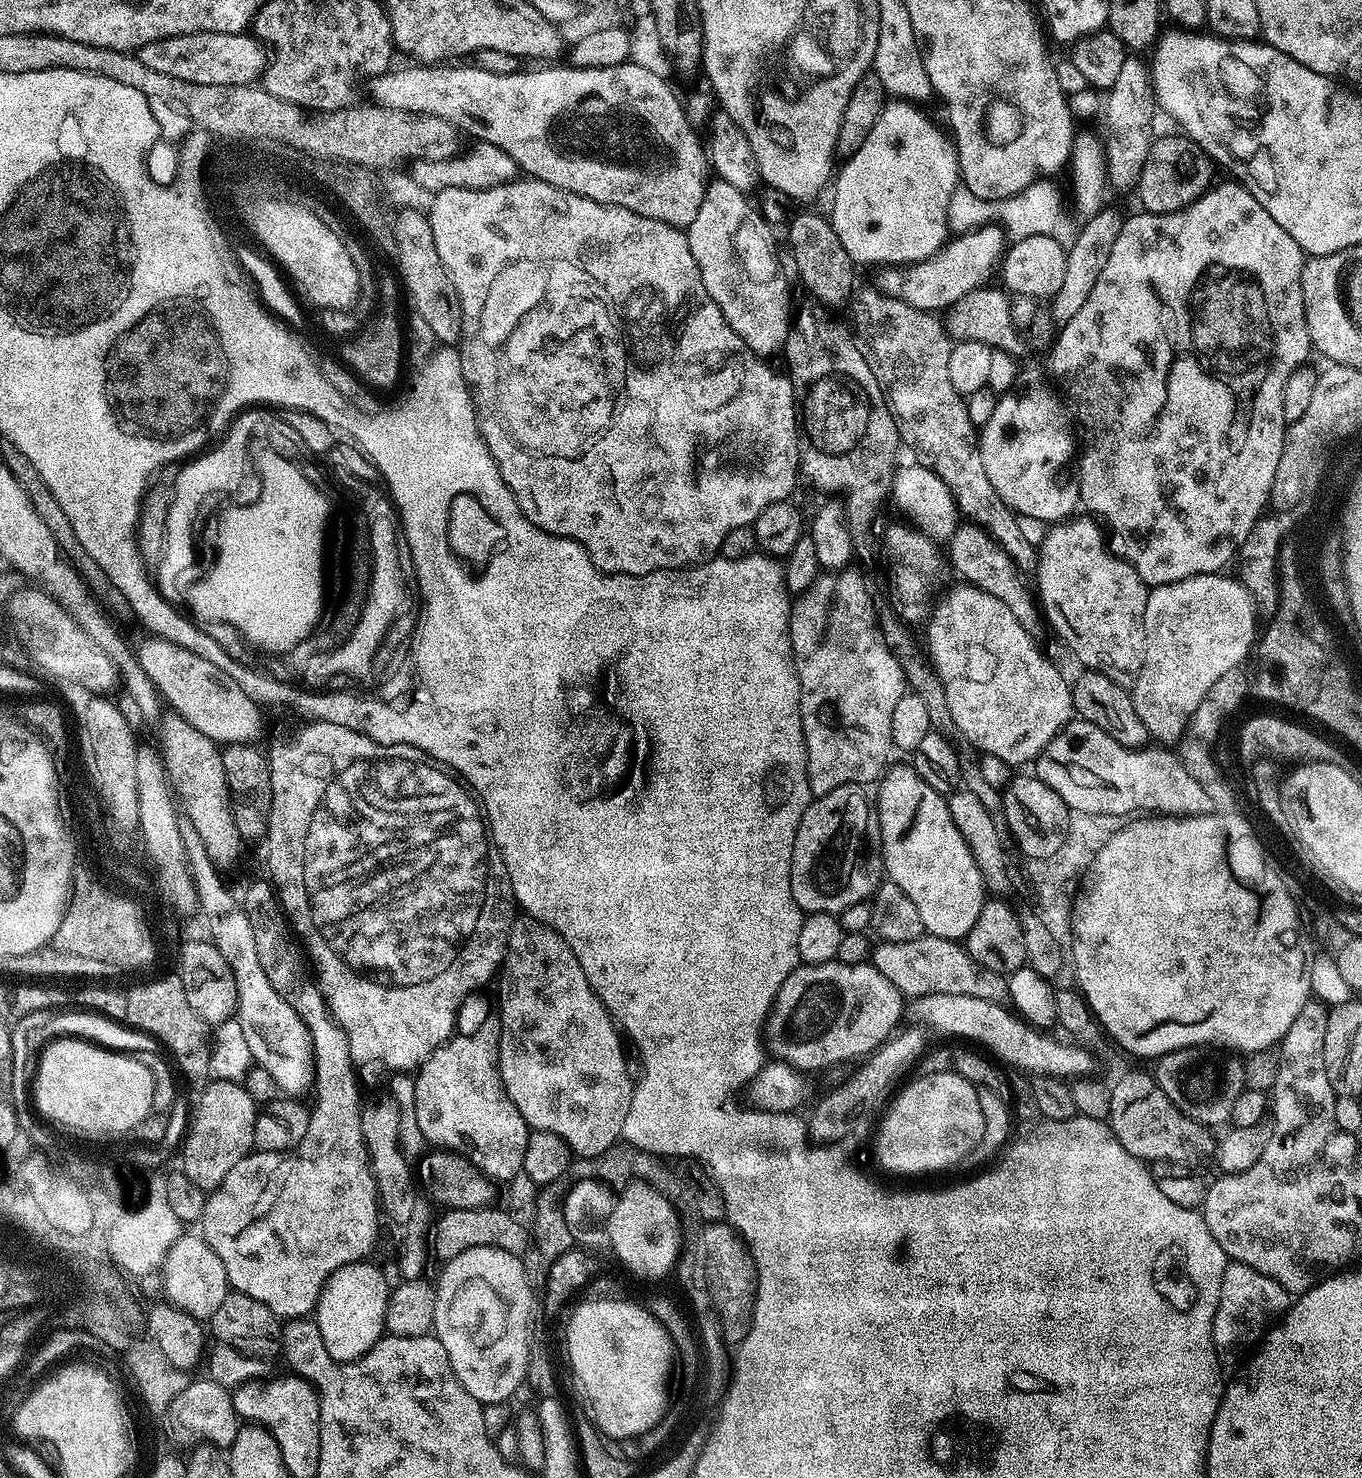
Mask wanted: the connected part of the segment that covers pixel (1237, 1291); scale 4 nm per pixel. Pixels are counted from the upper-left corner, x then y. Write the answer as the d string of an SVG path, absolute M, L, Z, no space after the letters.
M1230 1262L1224 1267L1222 1274L1222 1290L1220 1291L1220 1301L1218 1302L1218 1310L1214 1314L1214 1322L1212 1323L1212 1342L1217 1349L1232 1352L1235 1348L1248 1348L1259 1345L1264 1337L1268 1335L1269 1328L1273 1327L1283 1317L1284 1313L1290 1307L1290 1294L1278 1282L1274 1282L1270 1278L1266 1278L1262 1274L1258 1274L1258 1270L1254 1270L1245 1264Z

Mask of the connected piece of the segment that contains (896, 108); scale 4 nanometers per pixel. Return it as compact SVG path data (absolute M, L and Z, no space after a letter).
M892 98L885 103L882 114L878 114L878 122L874 122L874 130L870 130L870 134L866 134L866 142L862 142L862 146L858 146L855 154L847 157L843 161L844 164L839 165L838 171L834 176L834 187L832 192L832 212L830 211L830 219L832 228L838 234L838 242L842 242L842 246L846 246L846 254L850 254L850 258L857 265L876 264L875 266L907 266L909 264L917 264L920 260L930 258L936 251L944 247L949 239L948 233L948 207L952 204L952 195L956 192L956 184L961 183L960 163L956 157L955 143L947 135L940 133L940 128L927 116L924 112L919 112L915 103Z

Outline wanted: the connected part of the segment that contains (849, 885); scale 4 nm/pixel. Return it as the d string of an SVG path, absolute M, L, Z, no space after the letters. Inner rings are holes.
M843 784L830 794L817 796L802 814L794 838L790 890L801 912L838 914L846 906L868 900L880 887L884 855L880 853L880 829L874 823L874 808L863 787Z

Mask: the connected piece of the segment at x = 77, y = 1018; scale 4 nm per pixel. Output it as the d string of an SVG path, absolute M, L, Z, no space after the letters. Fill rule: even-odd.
M49 1010L32 1011L23 1014L18 1018L18 1022L13 1023L11 1034L11 1057L12 1064L12 1086L10 1093L18 1098L24 1096L28 1091L26 1084L26 1062L30 1056L30 1040L37 1048L47 1045L57 1038L79 1038L94 1043L99 1047L104 1047L109 1051L122 1051L126 1054L133 1054L136 1051L158 1052L160 1044L153 1036L116 1021L101 1013L89 1010L64 1010L53 1012Z

